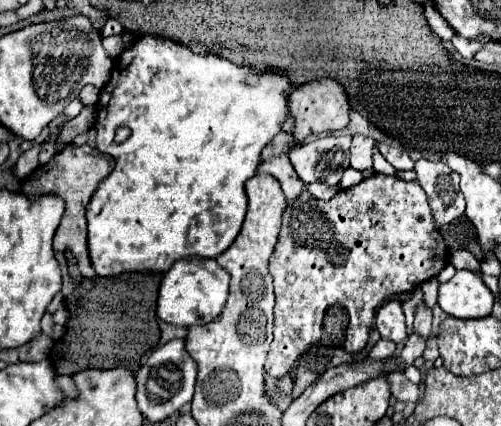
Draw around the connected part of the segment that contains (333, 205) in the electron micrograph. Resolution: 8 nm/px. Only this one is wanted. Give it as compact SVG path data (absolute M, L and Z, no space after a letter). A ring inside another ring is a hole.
M372 174L370 178L362 180L360 184L348 188L348 190L340 190L332 200L328 202L322 202L322 200L316 200L308 190L304 190L298 198L296 198L296 204L288 204L284 214L282 214L282 228L280 228L280 236L278 236L278 244L270 256L270 274L274 276L274 294L276 294L276 306L274 306L274 342L270 346L270 352L268 352L268 360L266 360L266 374L272 376L272 378L282 378L284 374L290 372L294 360L298 358L298 354L302 354L308 346L316 344L320 338L322 338L322 320L324 320L324 314L330 306L334 304L342 304L348 312L348 328L346 328L346 338L344 338L344 348L348 348L348 354L356 354L360 350L364 350L366 342L368 342L368 334L374 326L374 312L376 308L390 300L392 296L400 296L400 294L406 294L406 292L412 292L416 286L420 286L422 282L426 282L428 278L436 276L448 262L448 250L446 250L446 244L440 236L440 232L436 230L434 222L432 222L432 214L430 214L430 206L428 206L428 200L426 200L426 194L424 190L420 188L420 184L416 180L412 182L406 182L398 176L384 176L384 174Z

